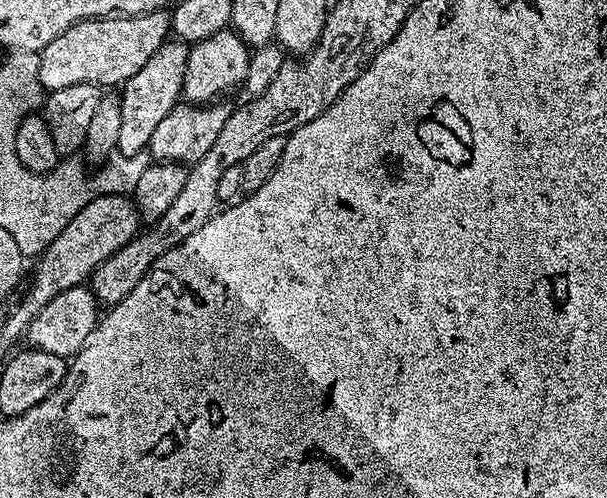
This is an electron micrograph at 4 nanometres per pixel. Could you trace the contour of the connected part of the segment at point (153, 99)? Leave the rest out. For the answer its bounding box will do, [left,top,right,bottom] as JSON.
[118,40,189,154]

